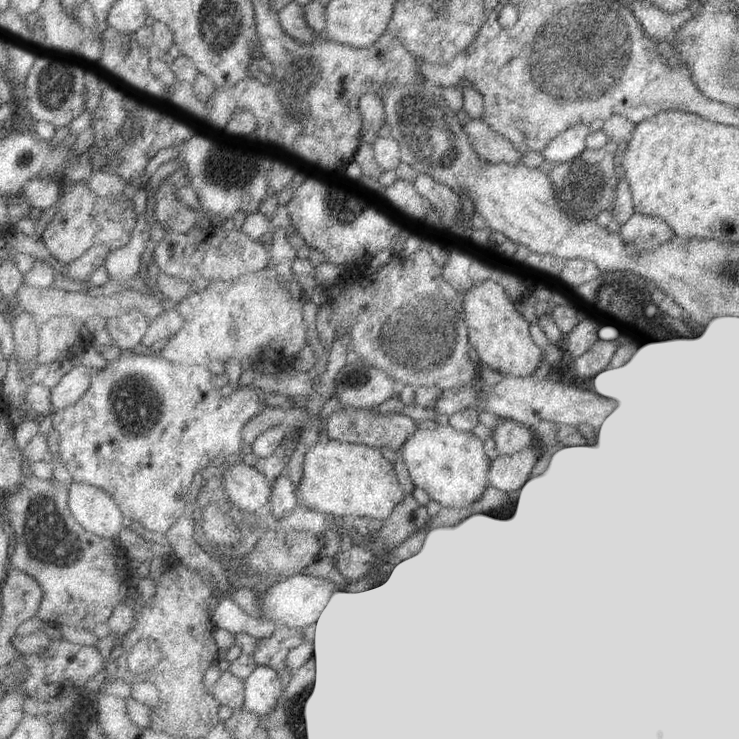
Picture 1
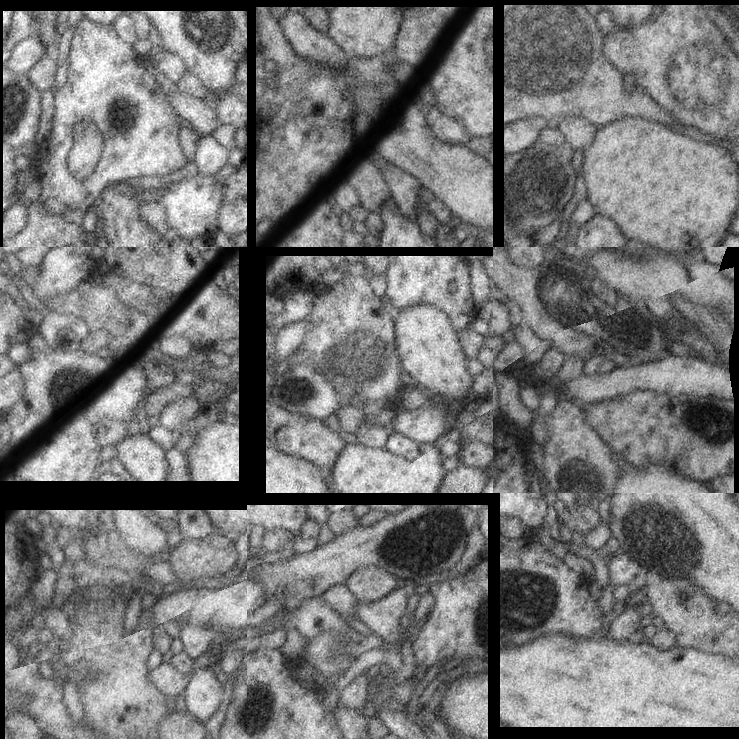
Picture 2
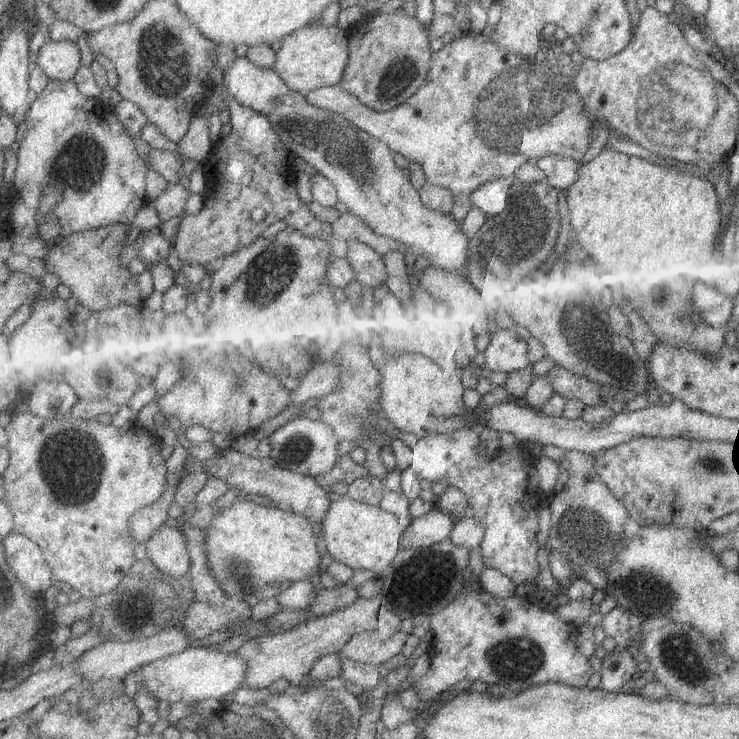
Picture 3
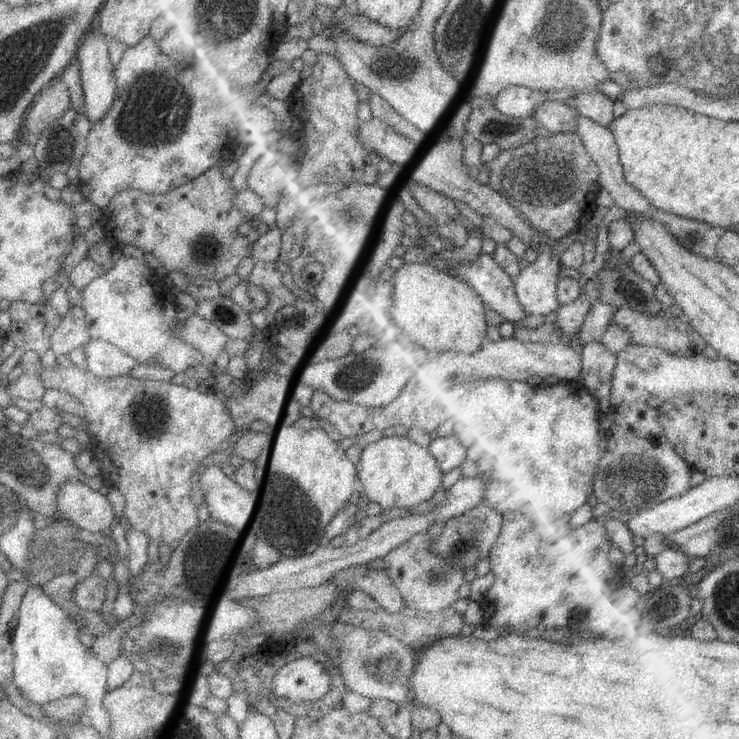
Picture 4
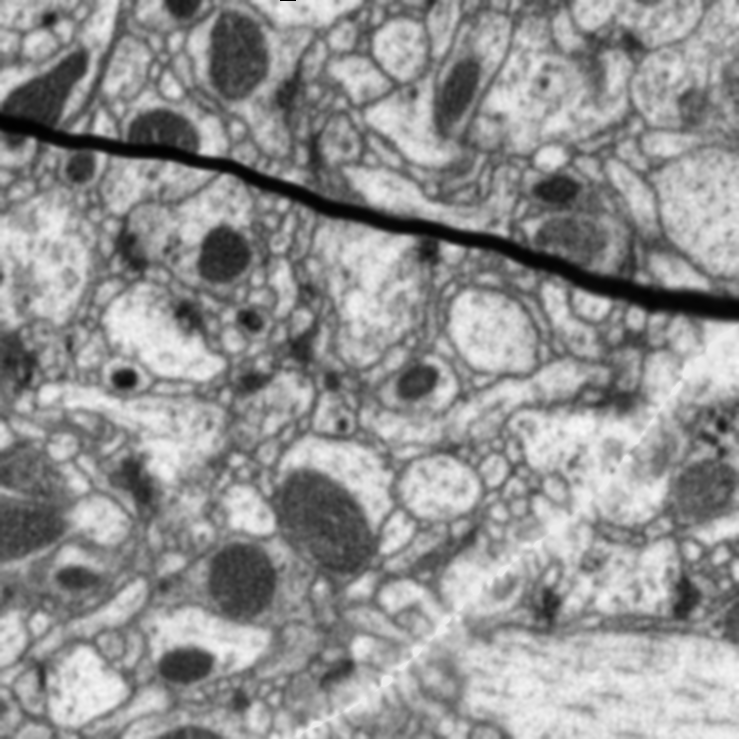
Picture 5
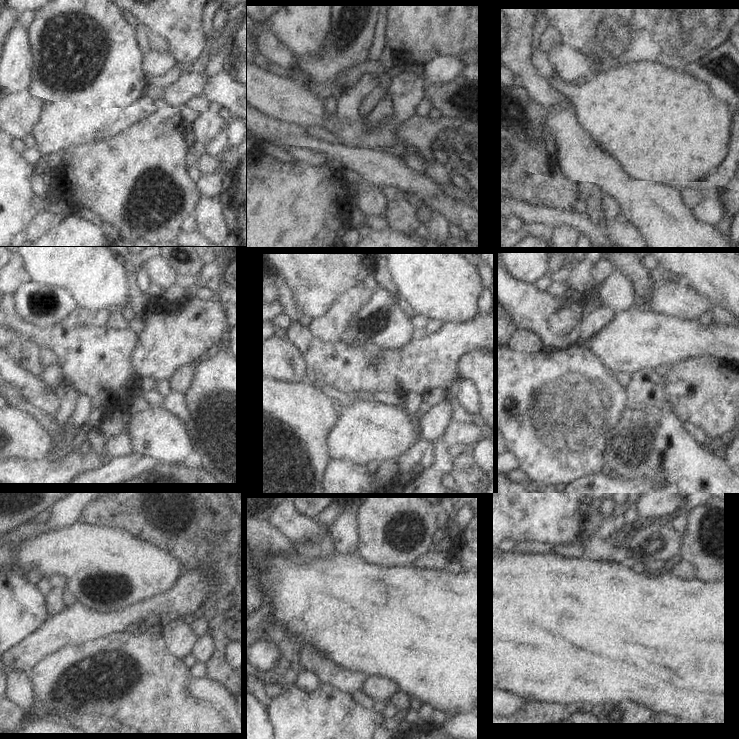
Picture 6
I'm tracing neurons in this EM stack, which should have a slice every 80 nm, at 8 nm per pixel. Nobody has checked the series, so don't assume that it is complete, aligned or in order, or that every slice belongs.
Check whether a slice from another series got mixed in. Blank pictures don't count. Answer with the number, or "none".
none

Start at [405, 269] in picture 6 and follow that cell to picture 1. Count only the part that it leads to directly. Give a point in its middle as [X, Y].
[503, 340]

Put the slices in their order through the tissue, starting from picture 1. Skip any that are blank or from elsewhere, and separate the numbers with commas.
1, 2, 3, 4, 5, 6

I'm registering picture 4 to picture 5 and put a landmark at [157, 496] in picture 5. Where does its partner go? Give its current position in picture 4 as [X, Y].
[131, 479]

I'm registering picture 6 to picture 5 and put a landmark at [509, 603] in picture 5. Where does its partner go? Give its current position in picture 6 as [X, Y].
[413, 554]

